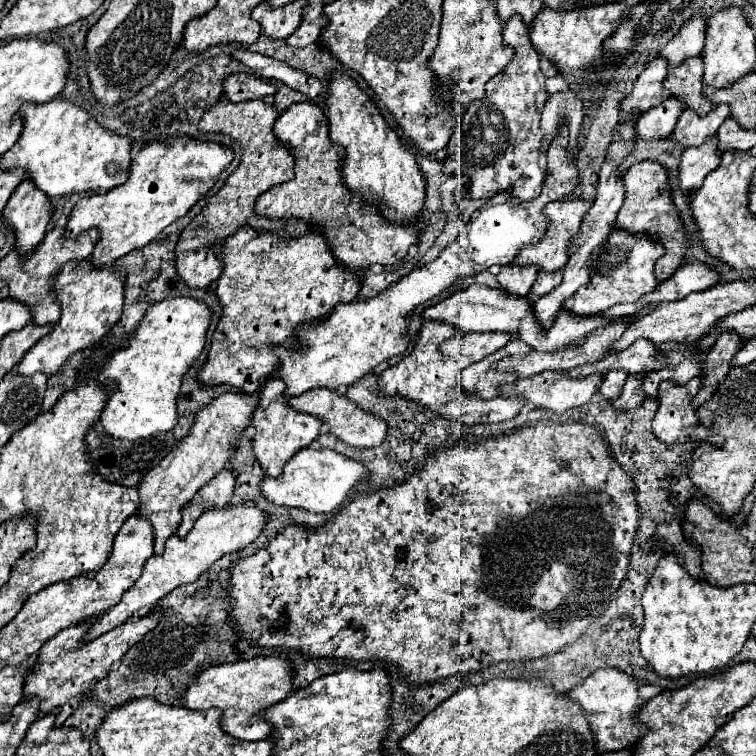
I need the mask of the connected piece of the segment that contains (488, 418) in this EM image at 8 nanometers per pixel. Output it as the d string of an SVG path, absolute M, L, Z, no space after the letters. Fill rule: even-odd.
M439 320L425 322L419 330L419 340L415 344L415 350L407 358L393 364L391 368L387 368L381 374L379 388L385 394L399 394L399 396L405 396L409 400L421 402L423 406L427 406L433 412L445 416L447 420L459 420L465 426L487 424L487 422L497 424L497 422L505 422L505 420L515 418L521 412L521 408L527 404L523 398L497 396L497 398L491 398L491 400L483 400L475 394L469 394L465 388L461 388L461 382L459 382L461 370L453 368L447 362L447 356L443 356L441 350L439 350L441 342L445 342L445 340L457 336L457 334L459 334L459 330L451 324L439 324Z

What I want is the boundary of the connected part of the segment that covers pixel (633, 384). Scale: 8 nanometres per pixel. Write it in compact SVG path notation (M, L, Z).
M647 372L641 374L631 374L625 382L623 394L613 402L617 410L627 410L627 408L635 408L645 400L645 392L643 392L643 378L647 376Z

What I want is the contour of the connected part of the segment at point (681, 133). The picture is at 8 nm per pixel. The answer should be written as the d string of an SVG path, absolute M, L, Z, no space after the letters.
M729 104L715 106L705 116L697 116L697 112L693 112L693 110L683 110L683 114L673 130L673 138L677 142L681 142L683 146L699 146L709 136L715 136L715 132L719 130L719 126L723 124L723 120L729 114L731 114Z

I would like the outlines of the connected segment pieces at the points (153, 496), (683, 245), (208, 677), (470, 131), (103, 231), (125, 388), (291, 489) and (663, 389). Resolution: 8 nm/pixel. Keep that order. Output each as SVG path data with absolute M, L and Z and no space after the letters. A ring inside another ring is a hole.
M231 392L219 396L213 404L209 404L209 408L203 408L199 412L191 428L191 436L183 438L181 444L177 444L177 448L173 448L173 452L169 452L169 456L161 460L161 464L153 468L153 472L149 472L145 480L141 480L141 502L137 516L149 520L155 528L155 554L161 554L167 538L175 534L177 526L181 524L181 510L185 508L185 504L189 504L189 500L203 484L207 484L221 468L225 468L233 454L233 446L237 444L237 434L251 424L253 410L258 402L259 392L251 396ZM227 430L233 436L227 436Z
M645 160L645 162L631 166L627 170L627 174L623 176L623 184L625 184L627 192L625 192L625 202L623 202L619 216L617 216L617 228L625 228L629 232L649 234L655 240L665 244L667 252L655 264L655 274L657 274L659 282L673 276L673 272L685 262L685 254L689 250L689 240L685 236L685 228L681 224L679 210L675 208L675 204L671 200L671 186L669 186L667 178L669 178L667 168L659 162ZM665 230L667 230L667 234L665 234Z
M257 656L233 664L211 666L185 692L183 706L191 710L223 710L221 728L237 740L265 740L273 734L273 724L263 718L263 712L285 700L293 690L293 666L283 656Z
M511 16L505 22L503 40L511 48L515 48L513 60L507 64L503 72L493 76L493 80L485 86L485 96L481 100L475 100L469 104L467 112L463 114L461 124L455 128L447 150L449 154L443 160L443 172L445 174L469 174L469 198L491 198L497 192L509 190L521 176L537 174L539 170L539 156L541 156L541 142L543 142L543 130L541 130L541 112L543 104L549 98L545 90L545 74L539 68L539 52L533 48L529 40L529 28L521 20L521 16Z
M169 136L163 142L161 140L149 142L147 148L139 150L139 154L133 158L131 176L125 184L121 184L113 190L107 190L105 194L93 194L93 196L87 196L77 202L77 206L73 208L73 212L69 216L65 236L75 238L81 232L97 226L101 238L93 250L95 254L91 256L91 262L97 268L109 268L115 260L129 254L131 250L147 246L169 224L173 224L175 220L185 216L197 204L197 200L201 200L215 186L219 174L225 170L225 166L231 164L231 160L233 160L233 150L219 142L207 142L207 140L197 140L197 138L189 138L189 136Z
M169 298L149 308L145 320L129 336L129 346L113 352L97 374L103 384L111 380L111 394L101 414L101 426L107 434L121 440L139 440L177 426L177 396L187 370L205 348L209 324L211 308L195 298Z
M309 446L299 450L285 466L283 476L265 476L261 482L261 494L265 500L277 506L297 506L317 514L329 514L339 510L345 500L353 494L355 484L367 478L367 468L359 462L321 446Z
M693 378L691 382L679 386L671 380L665 380L659 384L659 410L653 418L653 432L655 436L661 440L661 442L667 442L667 444L677 444L677 442L687 442L689 440L689 434L691 430L699 424L699 418L697 418L697 410L691 406L691 400L695 398L695 394L699 392L703 384L703 378Z

